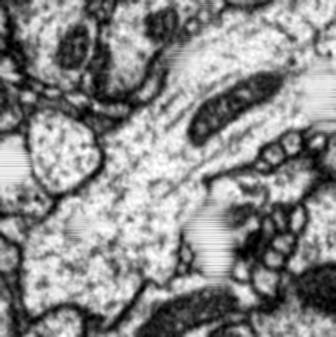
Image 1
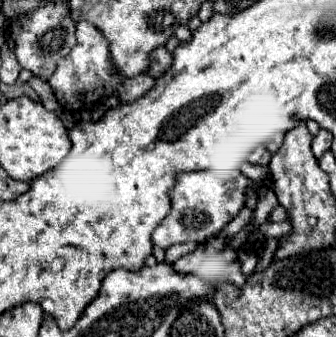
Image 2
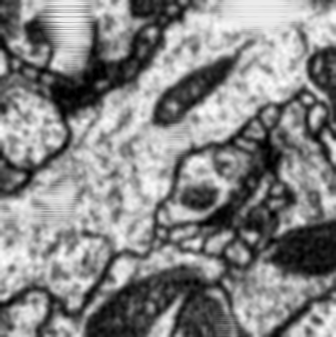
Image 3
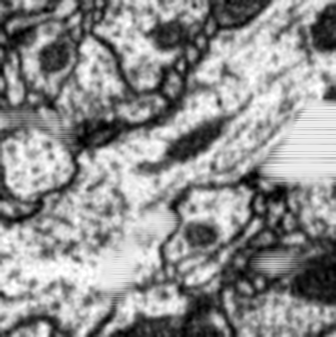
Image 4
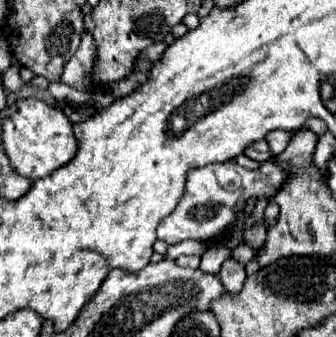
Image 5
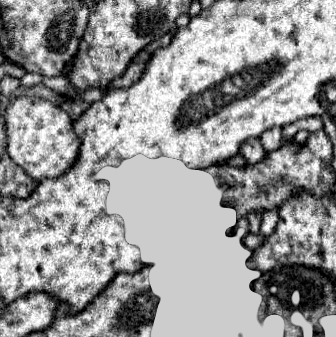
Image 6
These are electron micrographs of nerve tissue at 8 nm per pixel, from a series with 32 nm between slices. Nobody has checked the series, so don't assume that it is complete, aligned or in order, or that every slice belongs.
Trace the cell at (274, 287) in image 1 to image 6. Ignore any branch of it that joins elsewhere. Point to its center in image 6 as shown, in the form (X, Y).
(314, 233)

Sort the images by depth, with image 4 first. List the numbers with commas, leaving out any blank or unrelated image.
4, 2, 3, 5, 1, 6

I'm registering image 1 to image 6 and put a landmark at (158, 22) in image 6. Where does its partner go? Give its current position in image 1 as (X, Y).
(168, 26)

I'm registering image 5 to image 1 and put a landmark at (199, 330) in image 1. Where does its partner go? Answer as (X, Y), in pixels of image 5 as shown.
(169, 318)

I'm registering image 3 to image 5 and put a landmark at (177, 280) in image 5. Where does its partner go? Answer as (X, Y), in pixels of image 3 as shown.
(183, 263)

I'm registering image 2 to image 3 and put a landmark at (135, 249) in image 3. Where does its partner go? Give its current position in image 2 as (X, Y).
(131, 266)

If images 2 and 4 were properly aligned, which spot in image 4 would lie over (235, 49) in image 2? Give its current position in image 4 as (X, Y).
(242, 58)

